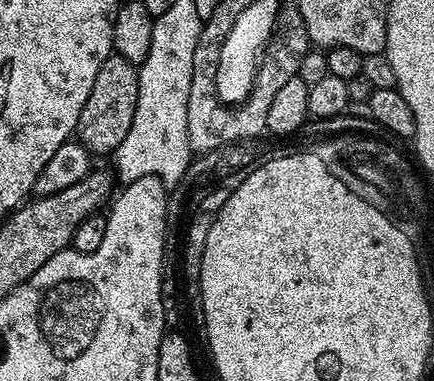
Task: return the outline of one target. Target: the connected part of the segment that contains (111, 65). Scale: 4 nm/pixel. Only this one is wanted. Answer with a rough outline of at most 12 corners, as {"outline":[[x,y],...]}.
{"outline":[[102,61],[75,138],[89,156],[122,145],[138,105],[137,64]]}

